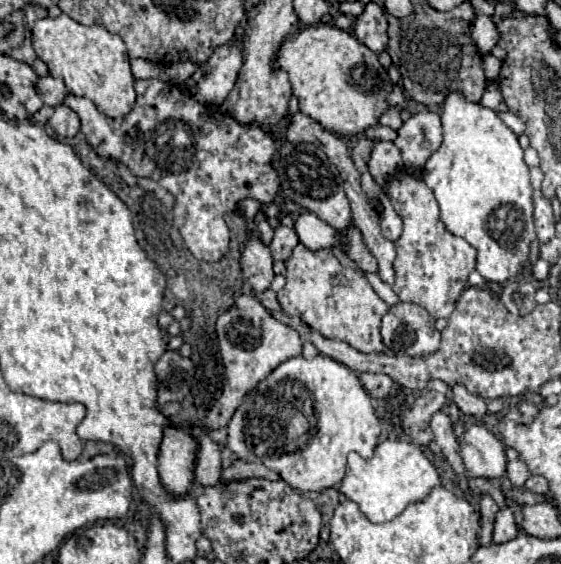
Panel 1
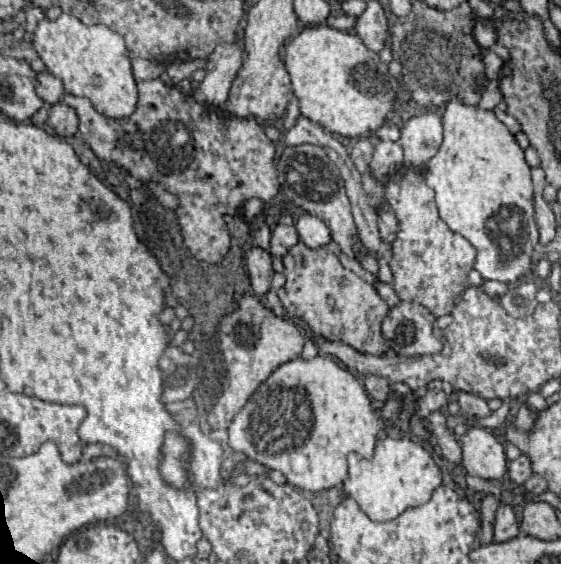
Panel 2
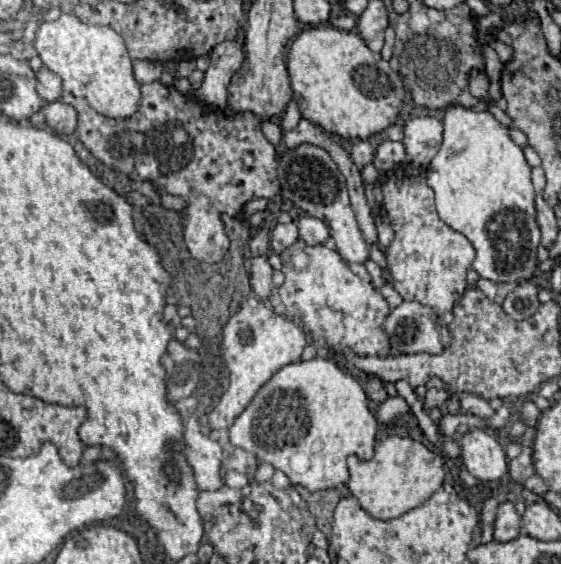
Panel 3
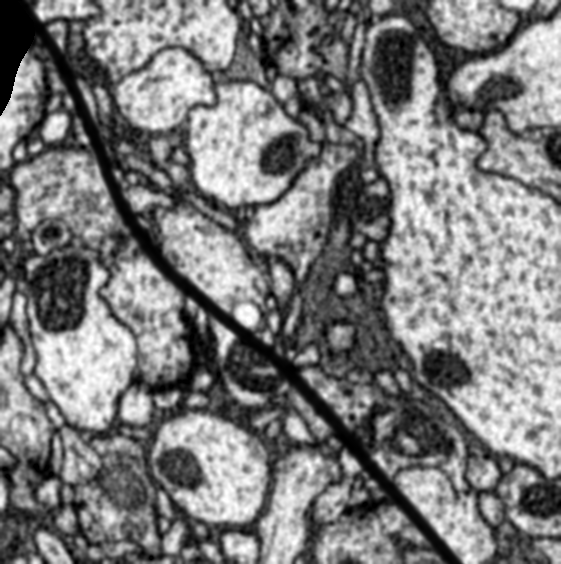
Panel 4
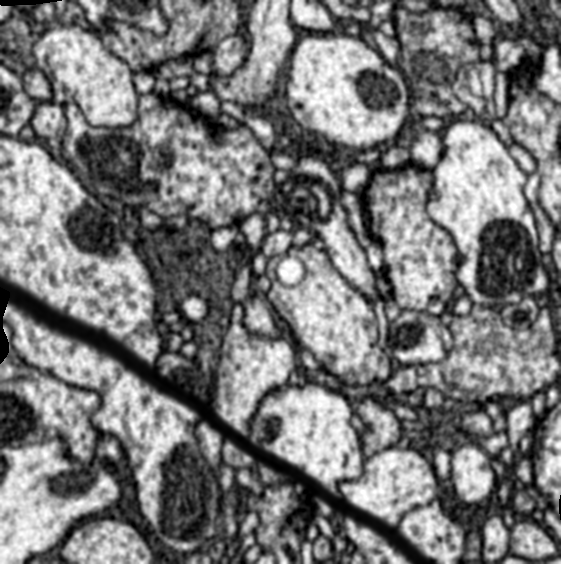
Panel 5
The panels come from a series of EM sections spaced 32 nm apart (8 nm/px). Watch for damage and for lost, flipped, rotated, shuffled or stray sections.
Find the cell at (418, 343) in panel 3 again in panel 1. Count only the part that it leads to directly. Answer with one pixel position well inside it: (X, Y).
(407, 330)

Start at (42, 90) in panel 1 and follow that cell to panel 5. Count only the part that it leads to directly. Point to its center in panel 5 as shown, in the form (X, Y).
(37, 87)

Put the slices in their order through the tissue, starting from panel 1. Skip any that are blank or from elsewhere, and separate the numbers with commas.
1, 2, 3, 4, 5

